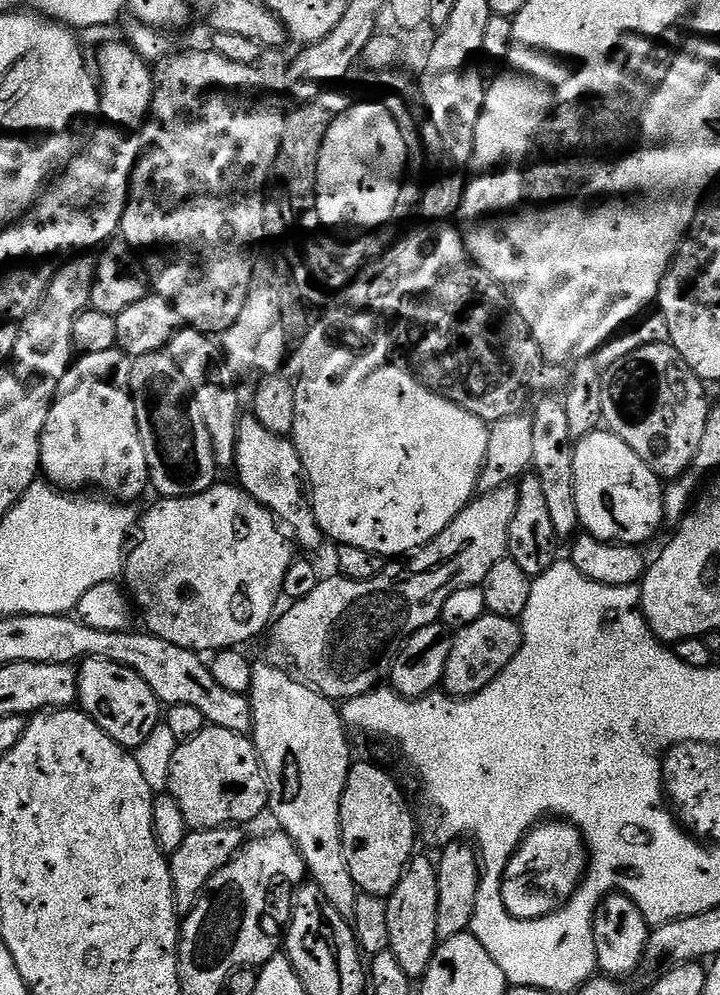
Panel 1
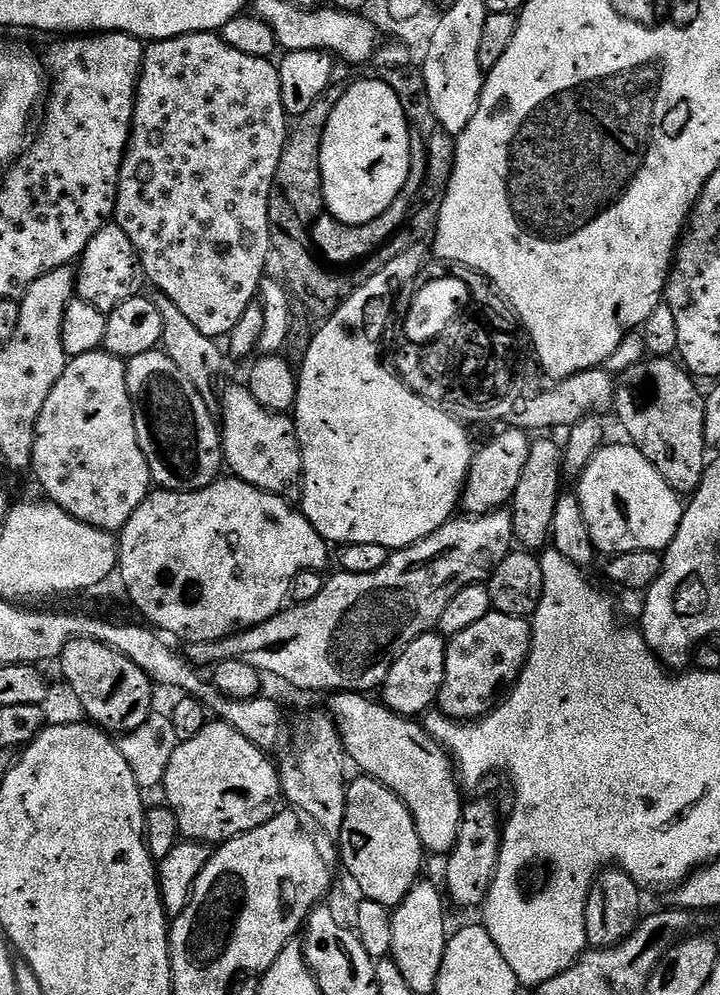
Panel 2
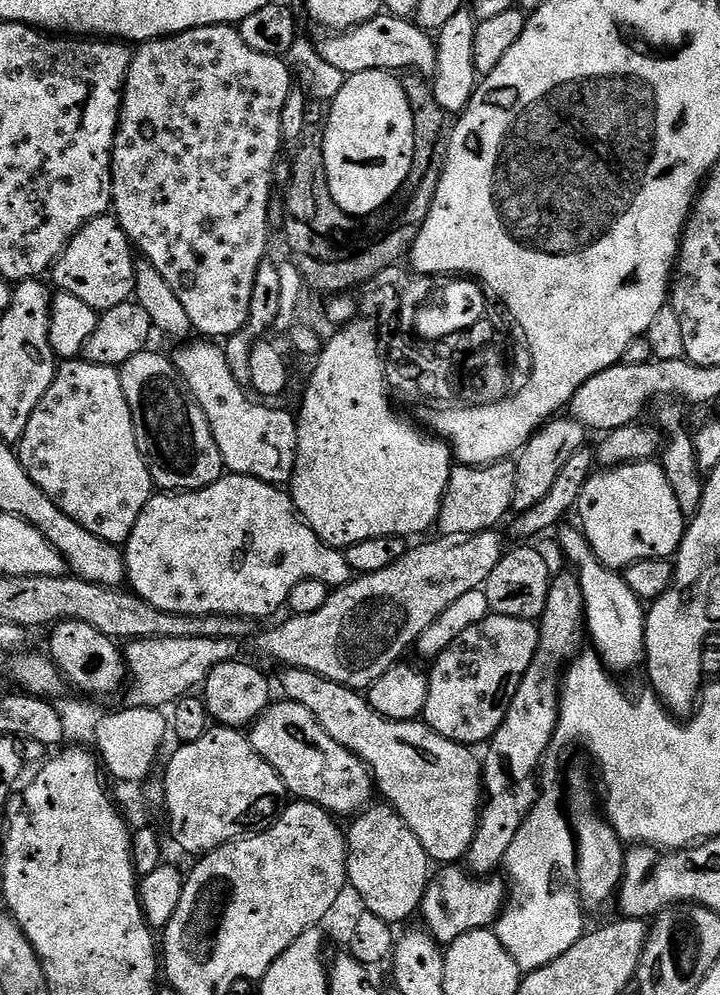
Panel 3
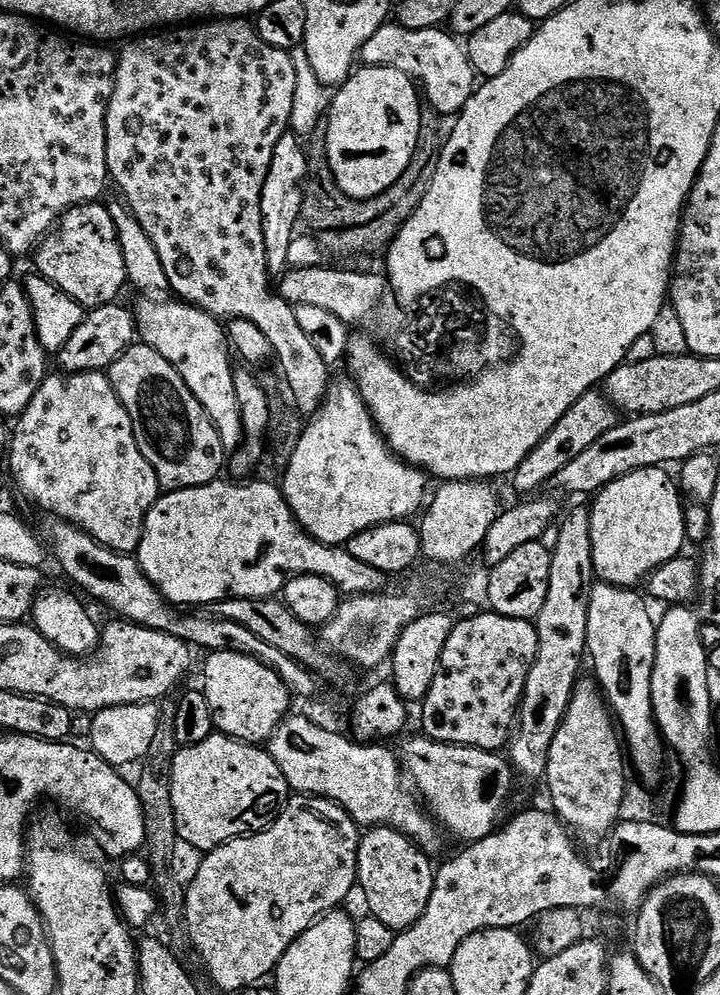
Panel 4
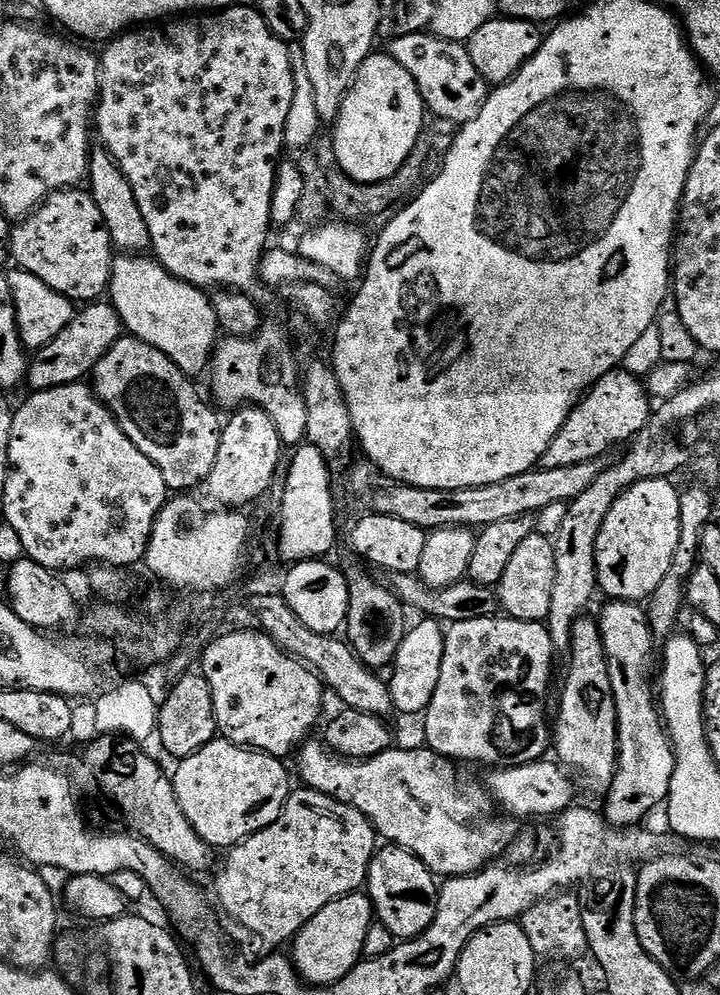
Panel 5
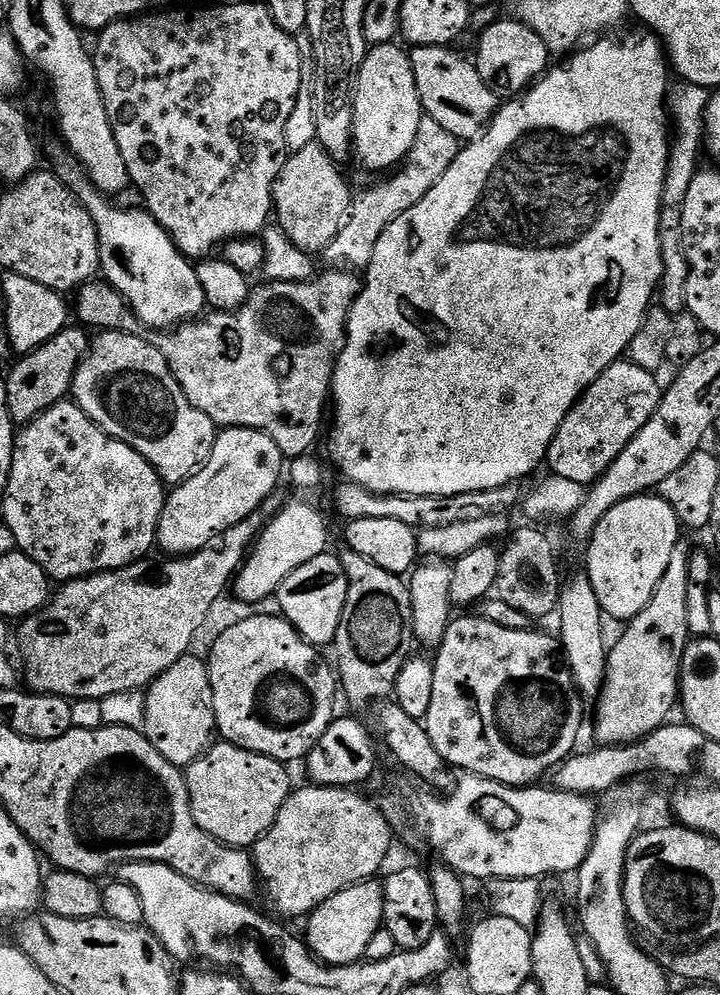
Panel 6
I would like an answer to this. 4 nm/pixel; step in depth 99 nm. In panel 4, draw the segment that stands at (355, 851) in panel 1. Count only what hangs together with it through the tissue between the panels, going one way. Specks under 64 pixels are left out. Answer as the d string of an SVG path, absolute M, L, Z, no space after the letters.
M369 828L361 835L356 867L359 891L364 891L367 911L376 916L378 922L386 922L395 933L414 926L414 922L422 918L426 902L430 902L436 868L428 860L431 860L429 853L393 828Z

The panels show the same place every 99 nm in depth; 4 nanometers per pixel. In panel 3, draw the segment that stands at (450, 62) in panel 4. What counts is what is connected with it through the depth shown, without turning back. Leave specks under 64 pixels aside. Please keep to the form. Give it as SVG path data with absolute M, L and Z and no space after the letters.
M381 14L370 22L362 22L358 26L343 32L328 34L324 41L319 41L320 56L353 76L366 70L382 68L385 70L415 70L421 74L432 74L436 70L436 40L411 19L391 14Z

